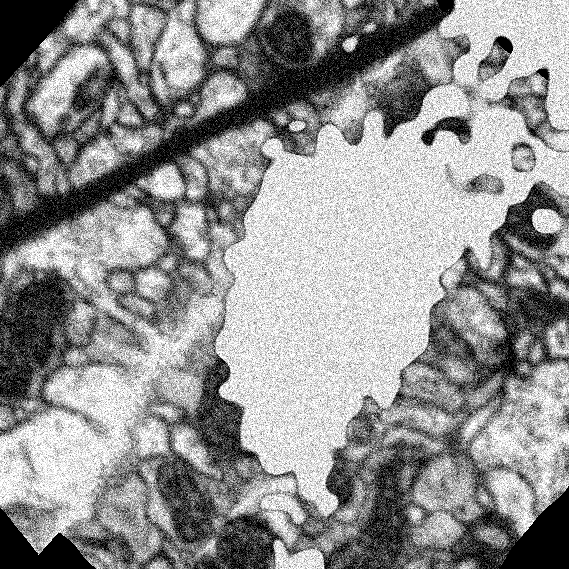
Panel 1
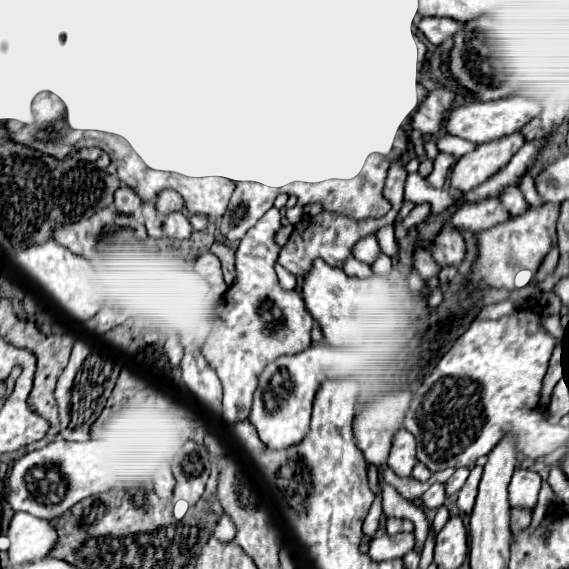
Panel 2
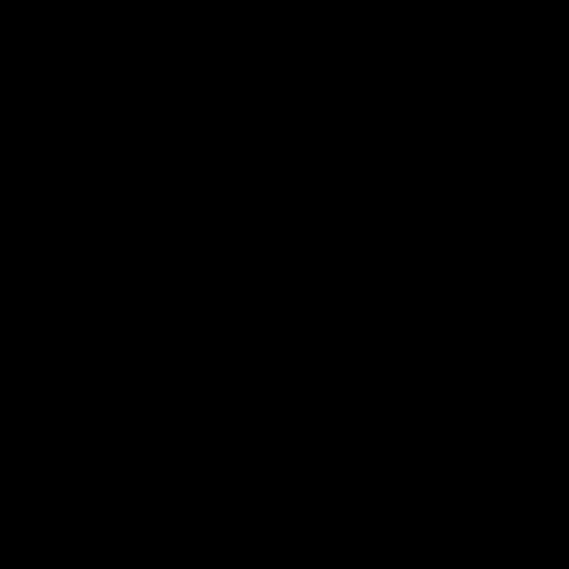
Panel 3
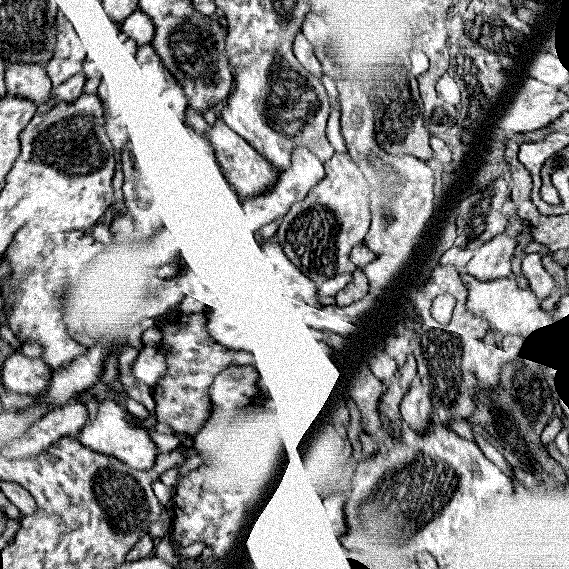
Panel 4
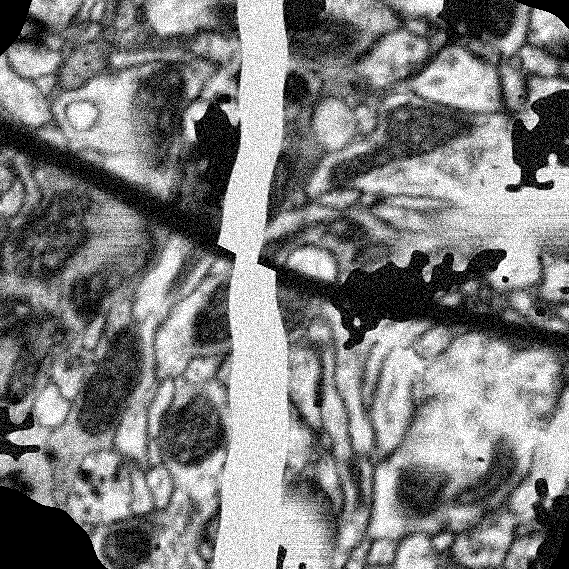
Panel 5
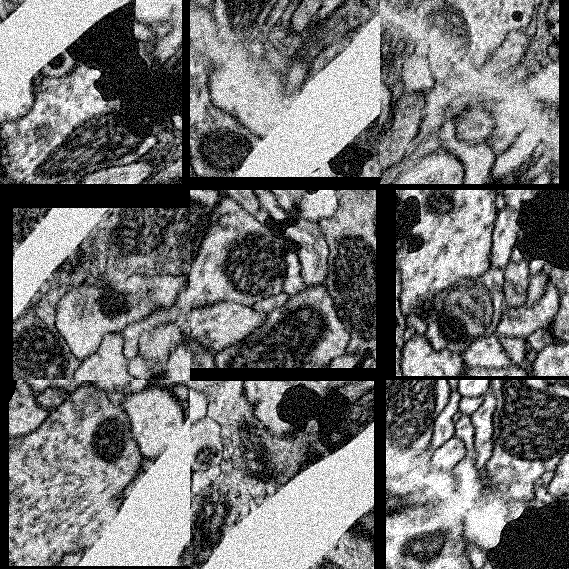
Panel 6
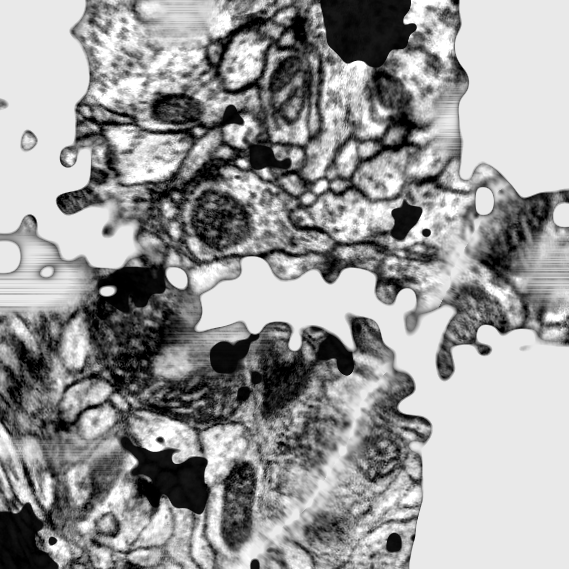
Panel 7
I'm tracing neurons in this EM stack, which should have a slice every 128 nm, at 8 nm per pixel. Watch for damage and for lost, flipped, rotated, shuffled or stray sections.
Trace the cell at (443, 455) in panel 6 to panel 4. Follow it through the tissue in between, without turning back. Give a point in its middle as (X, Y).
(69, 91)

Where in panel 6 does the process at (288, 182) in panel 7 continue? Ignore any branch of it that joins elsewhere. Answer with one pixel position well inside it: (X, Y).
(537, 287)

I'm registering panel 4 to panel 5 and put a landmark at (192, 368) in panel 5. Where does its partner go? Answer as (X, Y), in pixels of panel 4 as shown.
(321, 160)

